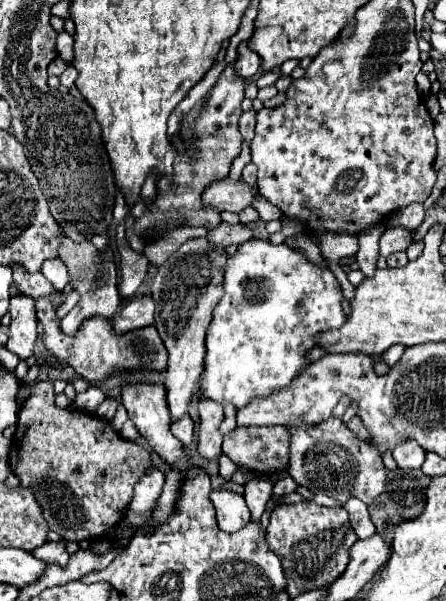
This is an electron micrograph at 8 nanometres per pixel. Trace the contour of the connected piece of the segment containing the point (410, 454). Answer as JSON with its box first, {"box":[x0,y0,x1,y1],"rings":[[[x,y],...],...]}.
{"box":[393,441,425,469],"rings":[[[405,441],[393,451],[393,459],[397,461],[399,467],[409,467],[409,469],[419,469],[425,459],[425,451],[415,443],[415,441]]]}

